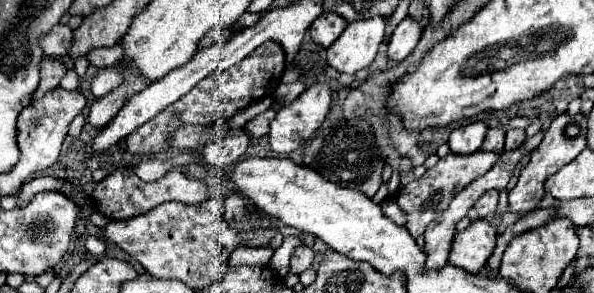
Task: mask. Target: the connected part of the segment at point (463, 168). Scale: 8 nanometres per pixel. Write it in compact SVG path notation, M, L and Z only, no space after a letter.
M476 151L474 155L456 155L456 153L448 153L446 157L442 157L434 169L430 169L422 179L416 179L412 181L412 189L410 185L408 187L402 187L398 193L396 193L396 203L398 207L410 215L412 211L412 225L408 223L406 229L410 231L412 237L418 237L426 231L428 223L434 221L436 213L446 209L448 207L448 201L458 193L462 191L462 187L470 185L474 179L482 177L484 173L488 173L490 167L494 167L494 163L498 161L500 153L496 151Z

